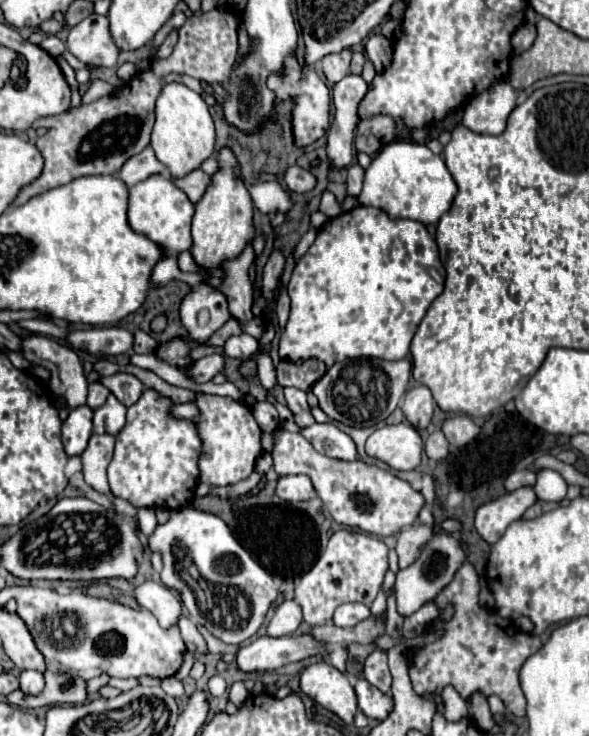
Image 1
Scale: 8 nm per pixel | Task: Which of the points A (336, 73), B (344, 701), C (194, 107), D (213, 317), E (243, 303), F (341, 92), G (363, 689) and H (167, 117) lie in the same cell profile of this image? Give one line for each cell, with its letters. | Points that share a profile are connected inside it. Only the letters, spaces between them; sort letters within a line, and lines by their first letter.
A
B
C H
D
E
F
G

